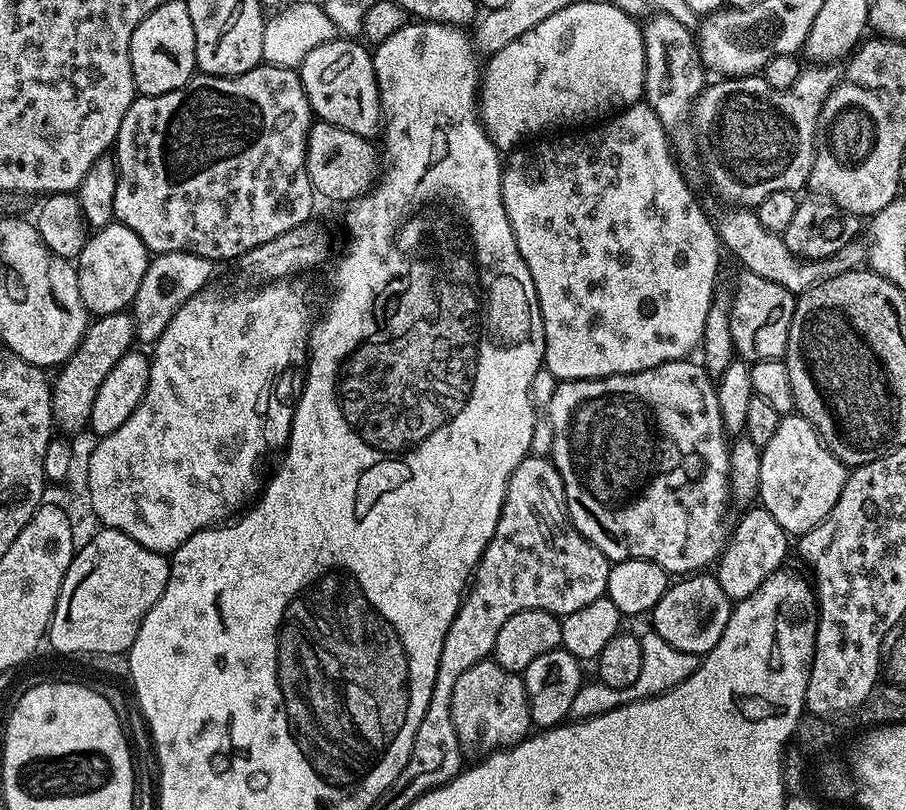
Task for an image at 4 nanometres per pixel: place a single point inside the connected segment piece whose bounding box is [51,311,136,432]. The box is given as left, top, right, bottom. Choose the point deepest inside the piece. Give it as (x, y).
(107, 337)

